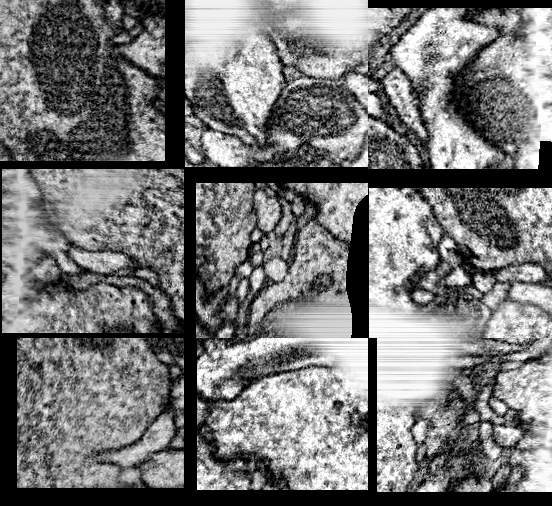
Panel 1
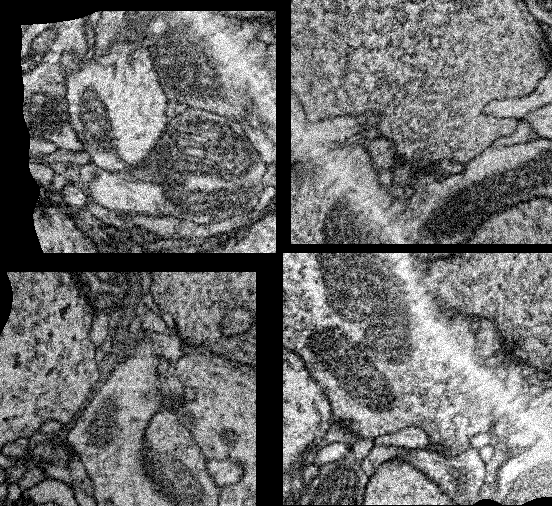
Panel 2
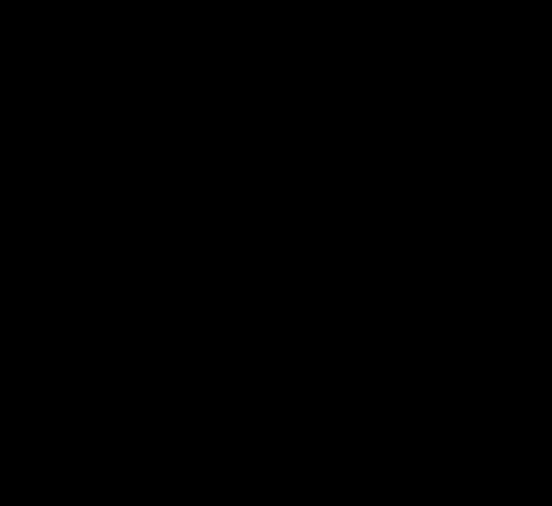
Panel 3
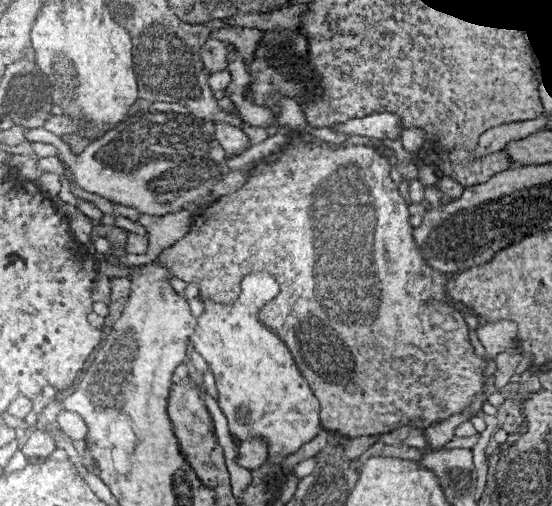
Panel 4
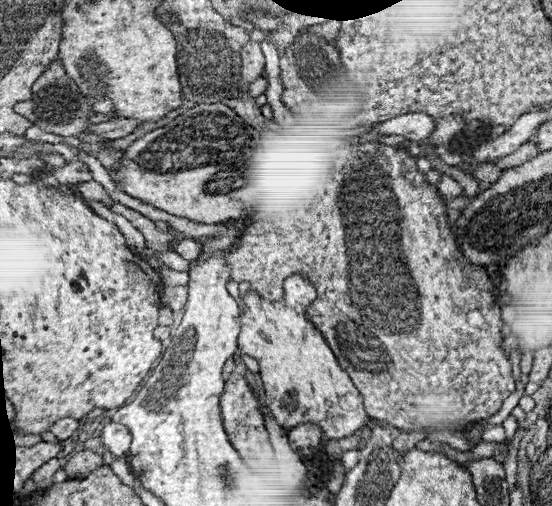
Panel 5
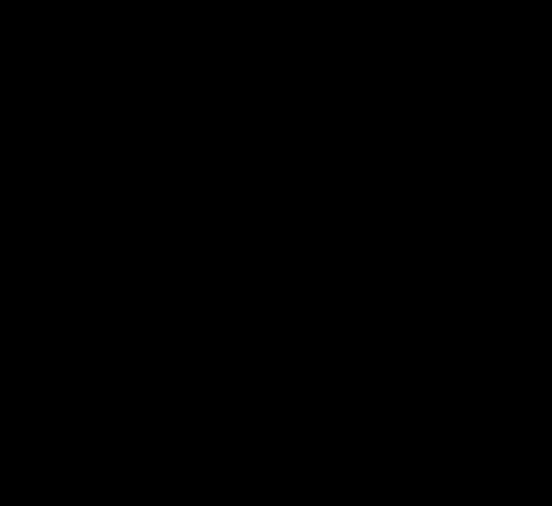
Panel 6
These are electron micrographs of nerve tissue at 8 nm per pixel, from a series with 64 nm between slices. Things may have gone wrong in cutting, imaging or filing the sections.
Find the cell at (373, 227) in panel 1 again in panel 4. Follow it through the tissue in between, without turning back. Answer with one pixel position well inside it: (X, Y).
(261, 390)

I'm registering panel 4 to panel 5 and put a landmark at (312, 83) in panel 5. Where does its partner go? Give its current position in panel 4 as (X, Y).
(282, 73)

